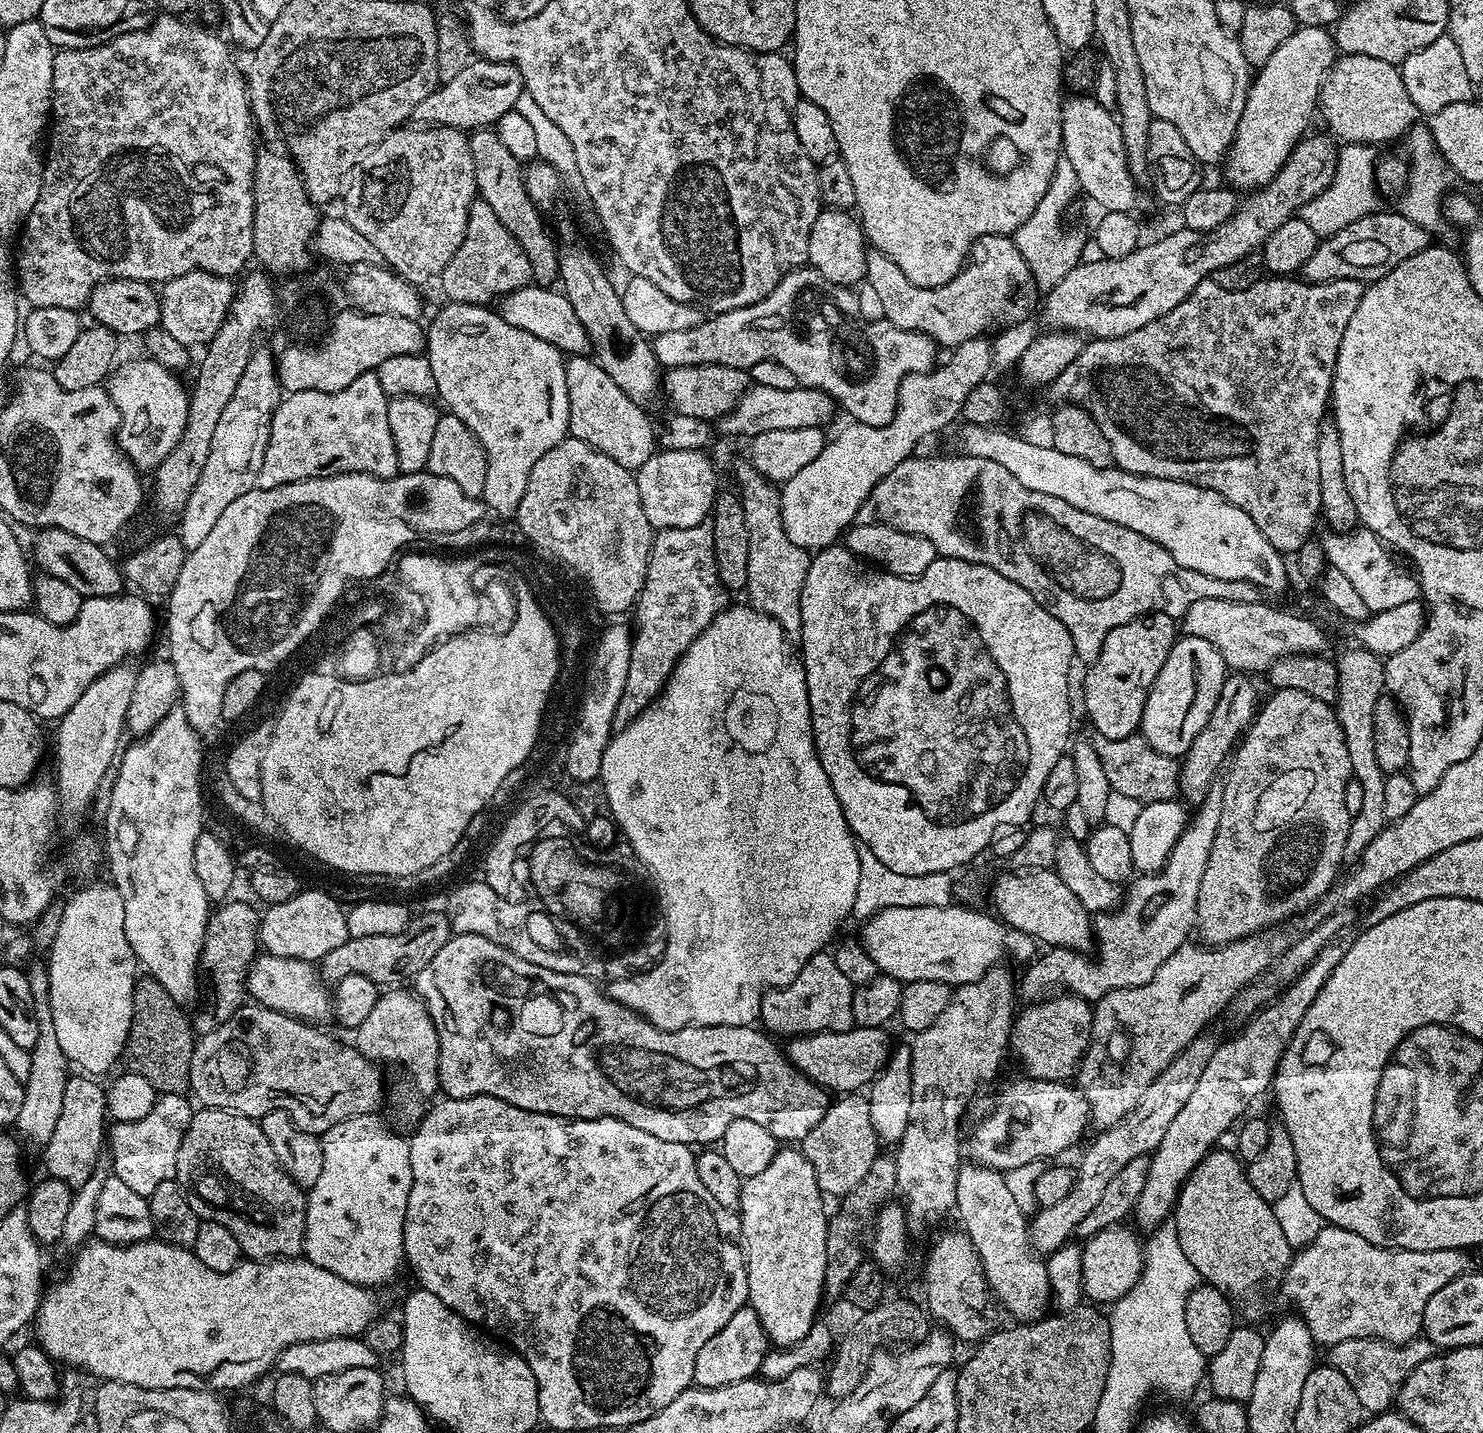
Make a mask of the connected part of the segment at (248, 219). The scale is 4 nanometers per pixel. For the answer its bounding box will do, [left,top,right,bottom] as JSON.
[14,14,257,310]

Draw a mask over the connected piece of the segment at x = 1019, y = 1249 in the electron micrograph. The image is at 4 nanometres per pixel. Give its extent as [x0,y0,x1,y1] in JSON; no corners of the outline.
[954,1163,1052,1324]

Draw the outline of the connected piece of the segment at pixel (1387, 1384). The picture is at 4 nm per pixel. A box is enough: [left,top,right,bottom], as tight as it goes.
[1327,1338,1434,1414]

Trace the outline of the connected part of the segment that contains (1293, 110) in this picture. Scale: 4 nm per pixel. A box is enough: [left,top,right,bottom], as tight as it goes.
[1222,26,1338,194]

